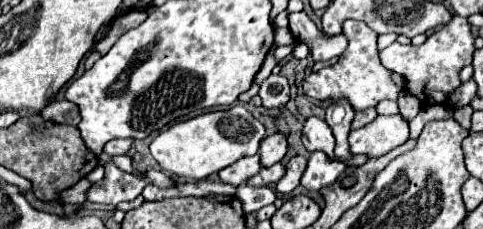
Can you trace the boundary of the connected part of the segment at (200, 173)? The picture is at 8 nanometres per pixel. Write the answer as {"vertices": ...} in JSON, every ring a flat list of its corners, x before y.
{"vertices":[[235,105,225,111,211,111,195,119,173,125,151,141,151,155,161,165,163,171,169,171,177,177,187,179,205,179,227,165,233,165,241,157,255,155,259,143,265,135,263,123,255,119,247,107]]}

